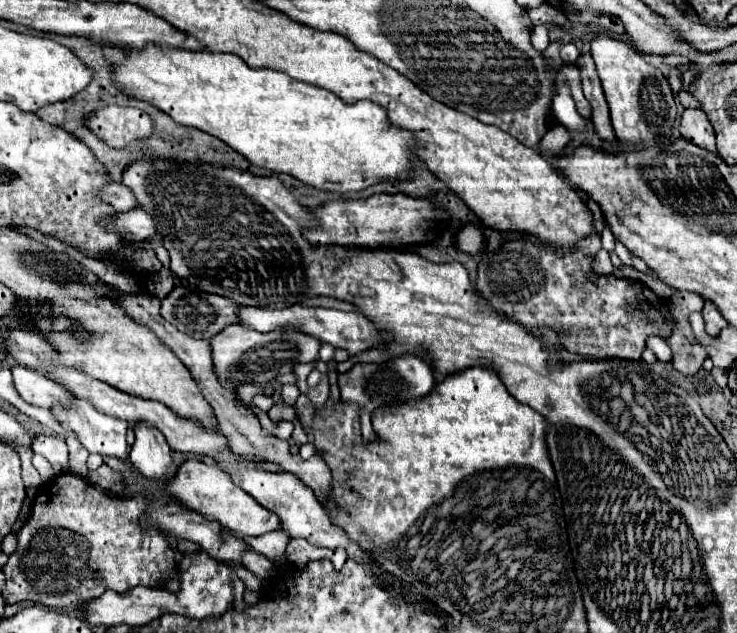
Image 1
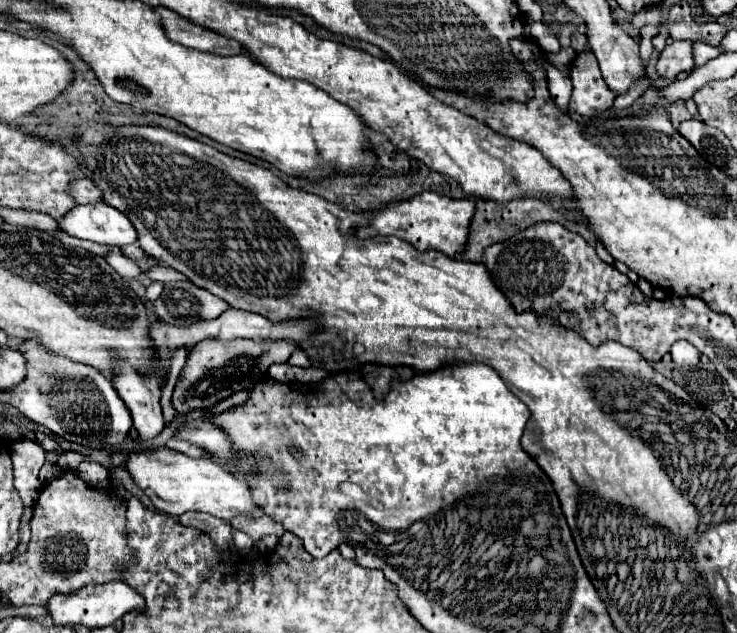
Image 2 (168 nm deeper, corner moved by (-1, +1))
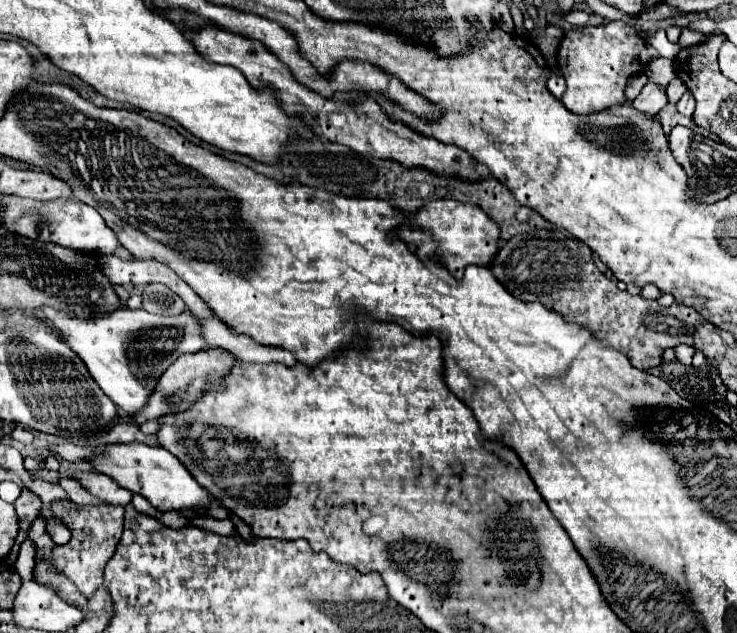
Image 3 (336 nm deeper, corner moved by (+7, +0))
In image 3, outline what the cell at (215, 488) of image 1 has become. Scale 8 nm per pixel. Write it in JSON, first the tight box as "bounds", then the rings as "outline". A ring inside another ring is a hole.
{"bounds":[87,441,211,511],"outline":[[[131,441],[131,443],[113,443],[105,445],[103,453],[97,453],[87,459],[93,471],[103,473],[111,477],[119,487],[143,495],[155,509],[159,511],[169,511],[169,509],[183,509],[183,507],[203,507],[205,503],[211,501],[209,493],[193,481],[187,469],[183,469],[181,461],[173,457],[169,451],[163,447],[153,447],[145,445],[141,441]]]}

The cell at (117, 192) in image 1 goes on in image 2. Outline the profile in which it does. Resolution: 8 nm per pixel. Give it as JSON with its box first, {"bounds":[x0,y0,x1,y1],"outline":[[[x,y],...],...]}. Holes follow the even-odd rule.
{"bounds":[71,178,103,204],"outline":[[[89,178],[77,180],[71,184],[71,196],[77,200],[77,204],[93,204],[103,202],[103,192],[97,188],[97,184]]]}

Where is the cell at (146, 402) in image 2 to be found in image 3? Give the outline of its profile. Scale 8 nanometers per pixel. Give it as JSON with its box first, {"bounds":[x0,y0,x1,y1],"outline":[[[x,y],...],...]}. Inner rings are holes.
{"bounds":[43,307,207,415],"outline":[[[53,307],[43,309],[43,317],[59,331],[69,347],[83,359],[91,377],[111,401],[127,415],[145,407],[159,377],[183,353],[197,353],[207,347],[201,337],[201,327],[189,313],[175,317],[153,315],[143,309],[115,309],[105,315],[79,319]]]}

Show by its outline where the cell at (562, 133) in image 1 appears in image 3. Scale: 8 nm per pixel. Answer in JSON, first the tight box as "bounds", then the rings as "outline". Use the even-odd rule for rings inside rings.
{"bounds":[627,73,647,101],"outline":[[[641,73],[639,77],[633,77],[633,81],[629,81],[629,85],[627,85],[627,99],[629,101],[633,101],[639,93],[641,93],[641,89],[643,89],[643,85],[647,83],[647,75],[645,73]]]}

